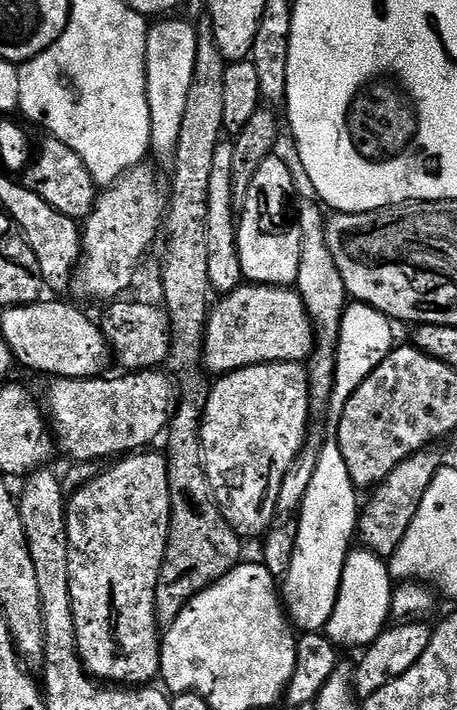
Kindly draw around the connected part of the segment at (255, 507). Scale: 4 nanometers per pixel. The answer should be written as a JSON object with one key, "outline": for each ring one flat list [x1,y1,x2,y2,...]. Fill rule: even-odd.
{"outline":[[255,364,249,368,240,368,237,372,229,372,221,375,220,380,212,388,208,400,203,401,204,419,200,421,200,452,204,455,204,473,208,475,208,487,213,500,224,521,234,529,236,535,241,538,247,536,263,537,269,531,272,516,277,515,276,503,278,502,280,487,287,472,292,470,298,457,301,455,300,447,304,444,304,431,308,428,308,392,310,393,309,373,300,364]]}

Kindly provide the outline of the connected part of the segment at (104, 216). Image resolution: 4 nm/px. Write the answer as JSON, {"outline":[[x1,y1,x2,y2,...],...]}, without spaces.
{"outline":[[148,162,128,169,115,184,105,187,82,224,82,248,86,255,74,269,73,294,93,296,103,302,123,297,120,295,135,282,136,271,165,220,166,192,160,189,160,180]]}

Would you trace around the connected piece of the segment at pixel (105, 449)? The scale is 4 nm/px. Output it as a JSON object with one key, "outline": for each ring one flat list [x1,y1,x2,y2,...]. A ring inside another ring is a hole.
{"outline":[[136,370,131,374,120,375,124,376,118,377,117,380,56,378,49,383,52,385,48,388,46,412,50,417,51,427,56,427,54,436,59,447,68,451,69,461,103,462,107,456,120,458,125,454,136,454,147,449,151,440,156,440,159,436,161,439,165,435,169,419,178,407,178,395,176,396,176,388,172,385,173,377,160,370]]}

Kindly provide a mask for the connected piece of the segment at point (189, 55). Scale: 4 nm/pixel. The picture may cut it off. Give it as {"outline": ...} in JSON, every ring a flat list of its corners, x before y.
{"outline":[[164,18,149,27,147,38,147,104,151,116,151,153,162,160,175,157,178,134,186,98,193,82,194,62,197,61,197,34,193,25,182,20]]}

